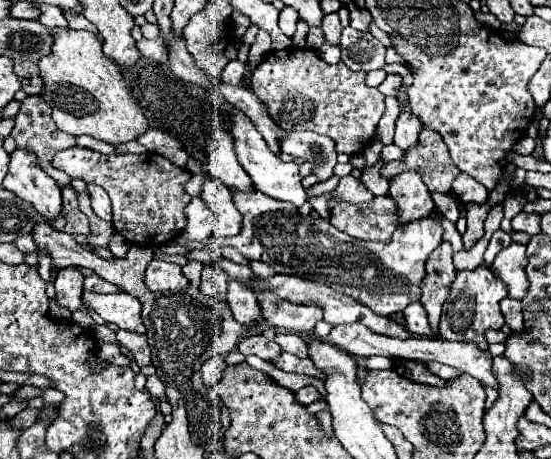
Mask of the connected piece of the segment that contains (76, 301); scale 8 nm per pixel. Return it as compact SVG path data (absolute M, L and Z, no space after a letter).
M76 266L60 268L56 274L56 300L60 306L68 310L78 310L82 306L82 292L84 292L84 274Z

